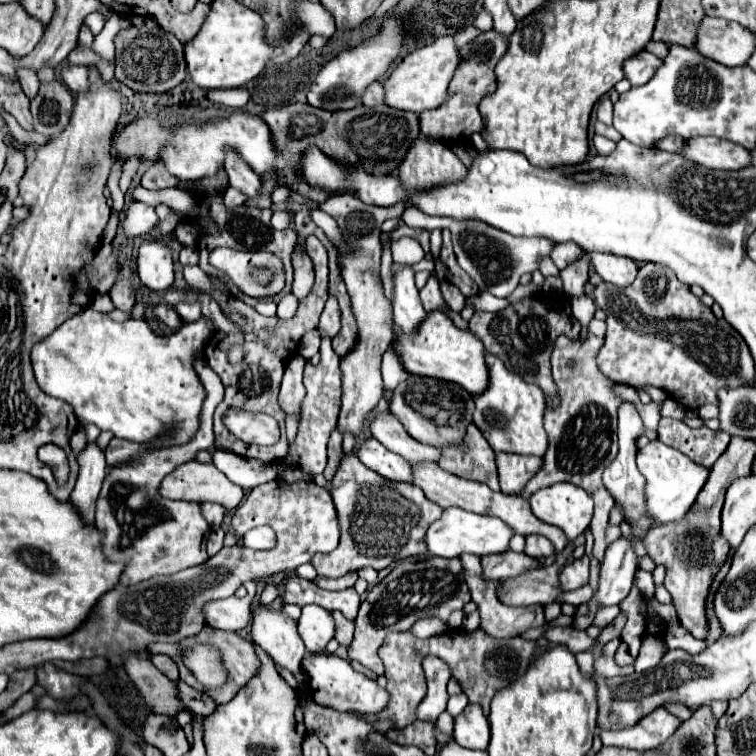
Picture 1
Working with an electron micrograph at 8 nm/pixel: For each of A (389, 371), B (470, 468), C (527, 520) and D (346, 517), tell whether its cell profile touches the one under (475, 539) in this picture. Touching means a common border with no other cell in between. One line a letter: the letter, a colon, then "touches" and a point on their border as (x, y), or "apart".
A: apart
B: apart
C: touches (483, 514)
D: touches (428, 529)

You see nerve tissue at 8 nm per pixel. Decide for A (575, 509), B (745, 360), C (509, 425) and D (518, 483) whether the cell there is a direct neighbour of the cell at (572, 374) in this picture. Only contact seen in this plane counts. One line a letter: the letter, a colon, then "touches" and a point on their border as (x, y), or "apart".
A: touches (576, 486)
B: touches (596, 365)
C: touches (546, 432)
D: touches (532, 477)

